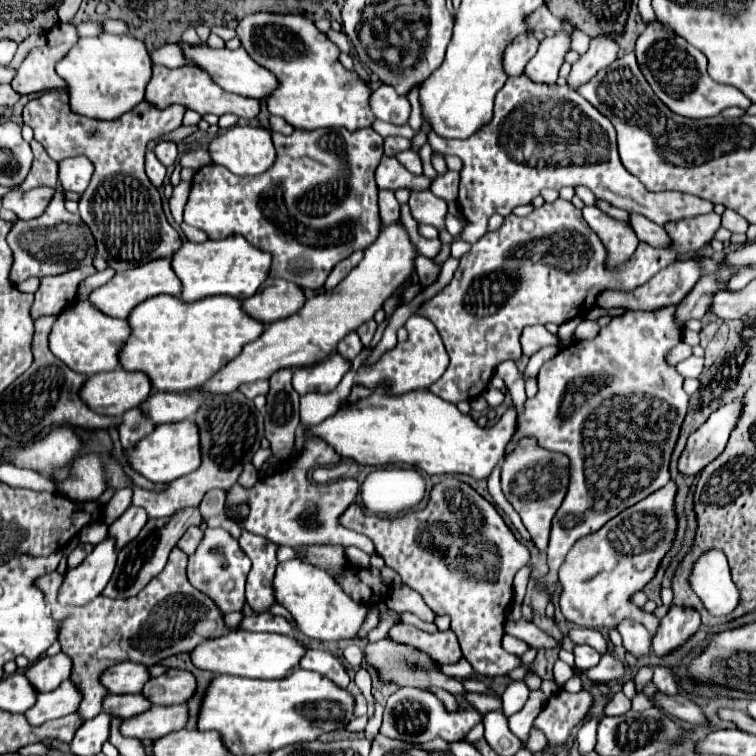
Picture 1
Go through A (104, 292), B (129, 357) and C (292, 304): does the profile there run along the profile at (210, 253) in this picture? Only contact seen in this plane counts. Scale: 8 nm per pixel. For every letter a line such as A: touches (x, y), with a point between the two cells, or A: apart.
A: touches (176, 276)
B: touches (208, 297)
C: touches (256, 290)

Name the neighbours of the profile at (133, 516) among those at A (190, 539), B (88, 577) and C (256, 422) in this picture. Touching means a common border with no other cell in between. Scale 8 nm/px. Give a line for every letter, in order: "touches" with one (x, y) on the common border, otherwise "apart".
A: apart
B: touches (114, 541)
C: touches (142, 508)

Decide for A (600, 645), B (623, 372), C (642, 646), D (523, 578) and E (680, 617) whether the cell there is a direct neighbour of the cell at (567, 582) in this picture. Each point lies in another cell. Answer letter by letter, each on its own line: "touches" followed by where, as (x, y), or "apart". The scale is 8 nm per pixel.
A: touches (588, 627)
B: touches (606, 522)
C: touches (637, 621)
D: apart
E: touches (657, 627)

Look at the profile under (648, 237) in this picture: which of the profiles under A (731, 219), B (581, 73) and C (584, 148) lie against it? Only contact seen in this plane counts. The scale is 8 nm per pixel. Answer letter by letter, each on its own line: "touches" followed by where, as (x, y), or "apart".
A: apart
B: apart
C: touches (648, 218)

